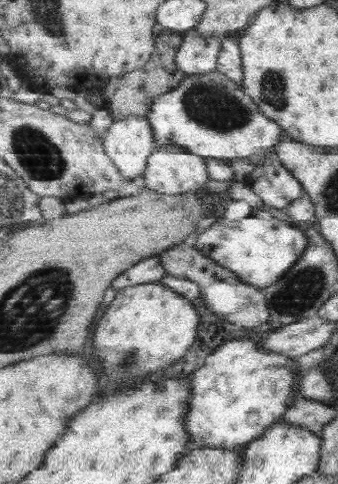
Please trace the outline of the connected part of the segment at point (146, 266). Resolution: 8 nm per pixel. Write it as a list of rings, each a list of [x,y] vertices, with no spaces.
[[[157,255],[145,258],[138,262],[137,265],[125,270],[125,272],[113,282],[112,286],[119,291],[122,288],[128,288],[130,286],[160,281],[166,275],[166,269]]]

